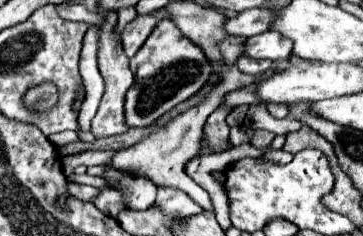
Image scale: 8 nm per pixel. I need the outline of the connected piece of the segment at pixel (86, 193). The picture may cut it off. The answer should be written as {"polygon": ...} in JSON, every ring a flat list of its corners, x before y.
{"polygon":[[70,182,70,184,68,184,68,194,80,198,82,202,94,202,94,198,100,194,100,190,94,188,94,186,82,186,82,184]]}

